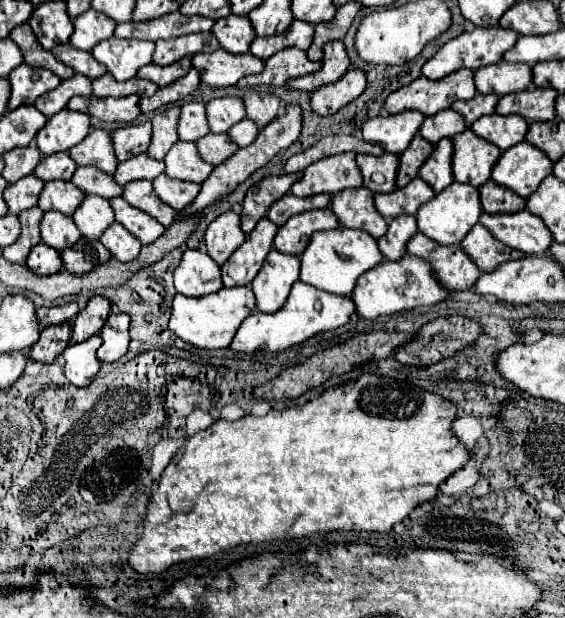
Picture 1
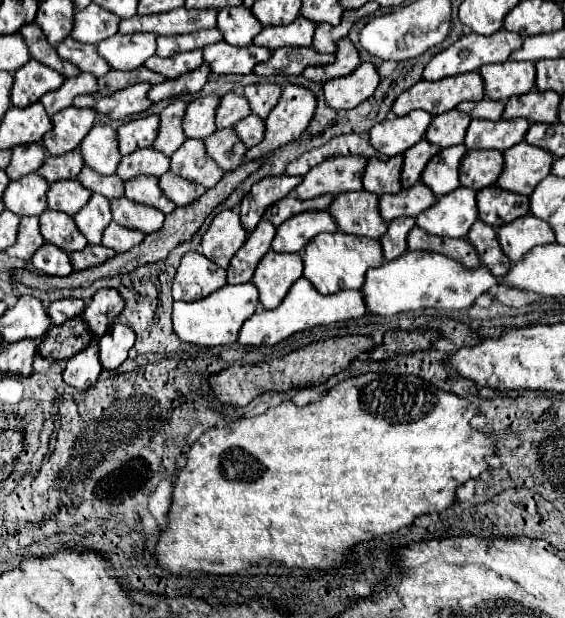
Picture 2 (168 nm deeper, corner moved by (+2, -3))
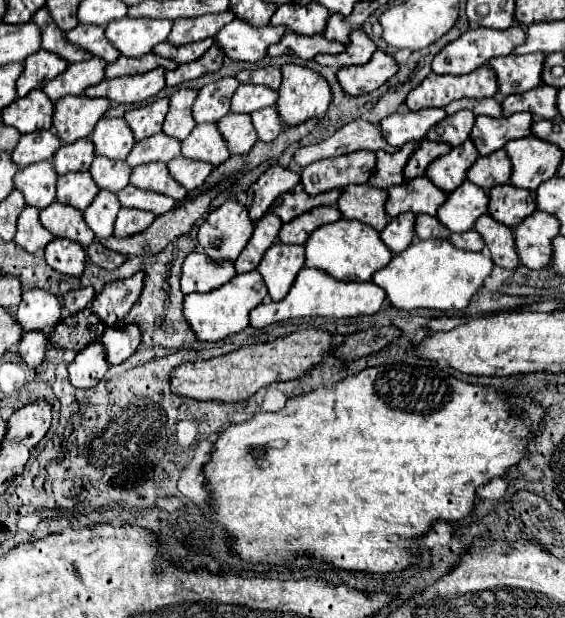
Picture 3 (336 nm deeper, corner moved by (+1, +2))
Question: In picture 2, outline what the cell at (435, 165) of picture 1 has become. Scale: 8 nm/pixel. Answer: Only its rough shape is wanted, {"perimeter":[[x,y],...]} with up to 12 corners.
{"perimeter":[[465,145],[437,153],[421,181],[441,197],[459,187]]}

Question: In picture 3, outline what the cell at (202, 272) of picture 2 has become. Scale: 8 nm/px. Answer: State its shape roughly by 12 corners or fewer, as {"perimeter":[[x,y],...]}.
{"perimeter":[[190,252],[182,266],[184,294],[210,292],[236,274],[232,260]]}

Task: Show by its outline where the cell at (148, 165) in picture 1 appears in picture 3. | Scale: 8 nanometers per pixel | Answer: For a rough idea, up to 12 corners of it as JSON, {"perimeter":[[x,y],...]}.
{"perimeter":[[160,132],[136,142],[126,158],[134,168],[170,162],[180,142]]}

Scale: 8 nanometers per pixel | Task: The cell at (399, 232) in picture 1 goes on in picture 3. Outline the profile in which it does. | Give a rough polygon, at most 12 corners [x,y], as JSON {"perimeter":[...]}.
{"perimeter":[[412,212],[400,214],[380,232],[382,242],[400,254],[414,238]]}

